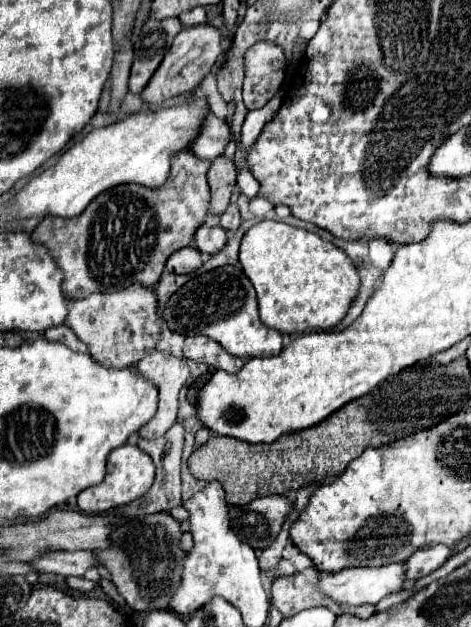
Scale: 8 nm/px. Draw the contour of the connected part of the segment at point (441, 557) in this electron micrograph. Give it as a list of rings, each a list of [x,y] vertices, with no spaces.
[[[443,543],[419,549],[407,559],[407,579],[421,579],[433,573],[435,569],[443,567],[443,563],[453,555],[453,551],[455,547],[449,547]]]

